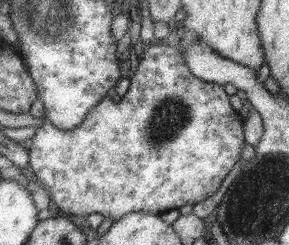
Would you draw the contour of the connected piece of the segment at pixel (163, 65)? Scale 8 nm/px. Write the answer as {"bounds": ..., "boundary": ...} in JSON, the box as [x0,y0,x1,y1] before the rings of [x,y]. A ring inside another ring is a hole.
{"bounds":[25,41,243,221],"boundary":[[[153,41],[146,45],[138,62],[132,78],[129,79],[129,88],[121,96],[119,102],[110,100],[105,102],[104,99],[98,101],[98,105],[94,105],[94,108],[86,113],[82,123],[72,130],[61,130],[50,122],[42,120],[42,125],[35,128],[32,138],[25,142],[29,155],[28,166],[47,190],[52,203],[66,213],[83,217],[90,215],[90,213],[100,213],[102,217],[109,217],[112,221],[116,221],[123,215],[130,213],[160,215],[171,209],[178,210],[186,203],[195,205],[198,201],[204,200],[217,191],[222,179],[228,175],[228,171],[236,163],[236,159],[240,159],[238,155],[240,155],[240,149],[243,148],[242,125],[240,125],[238,114],[230,109],[228,97],[226,97],[226,93],[222,91],[220,85],[216,82],[202,81],[202,78],[194,76],[189,71],[189,67],[177,47],[170,47]]]}

